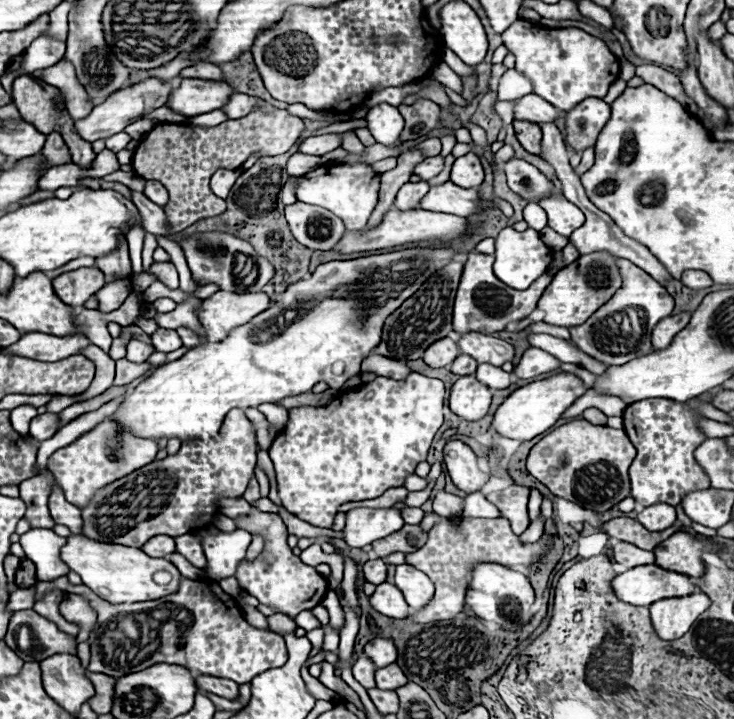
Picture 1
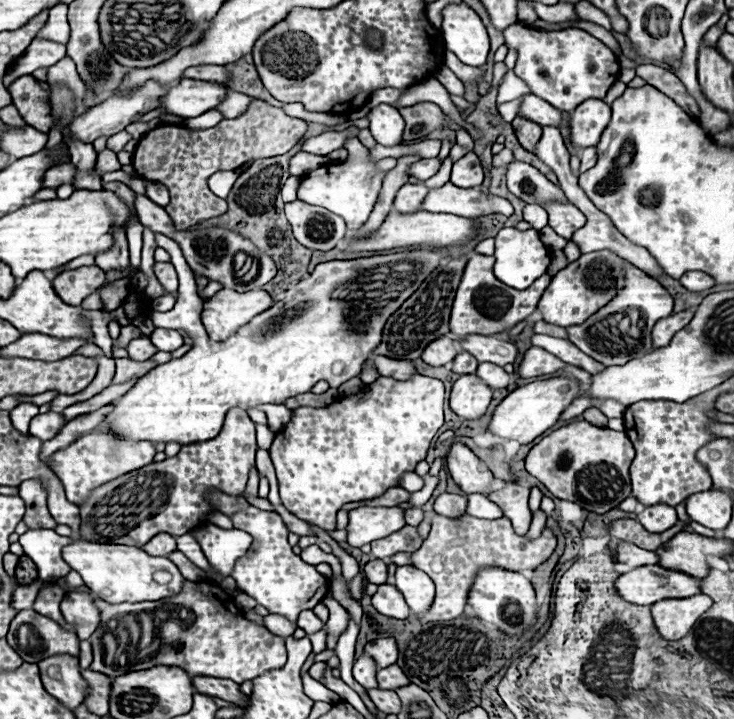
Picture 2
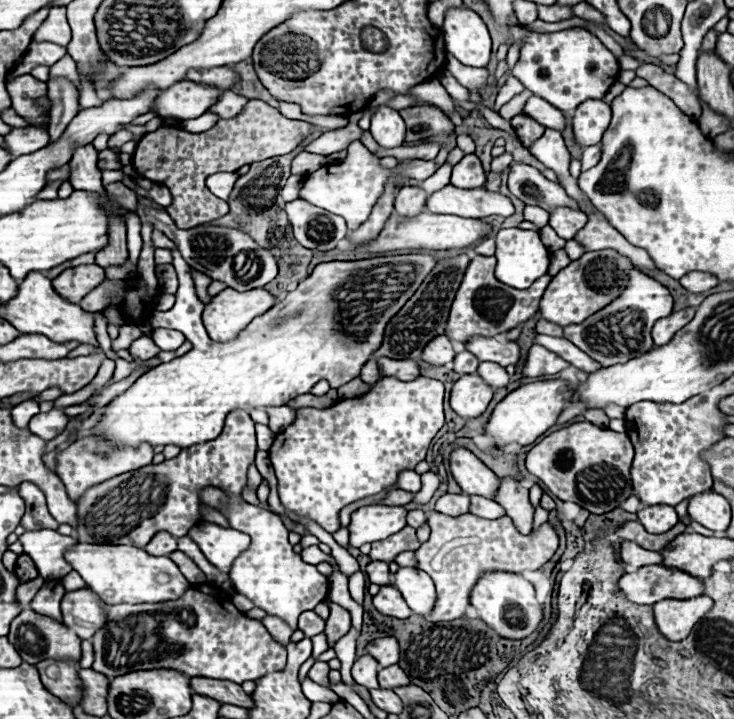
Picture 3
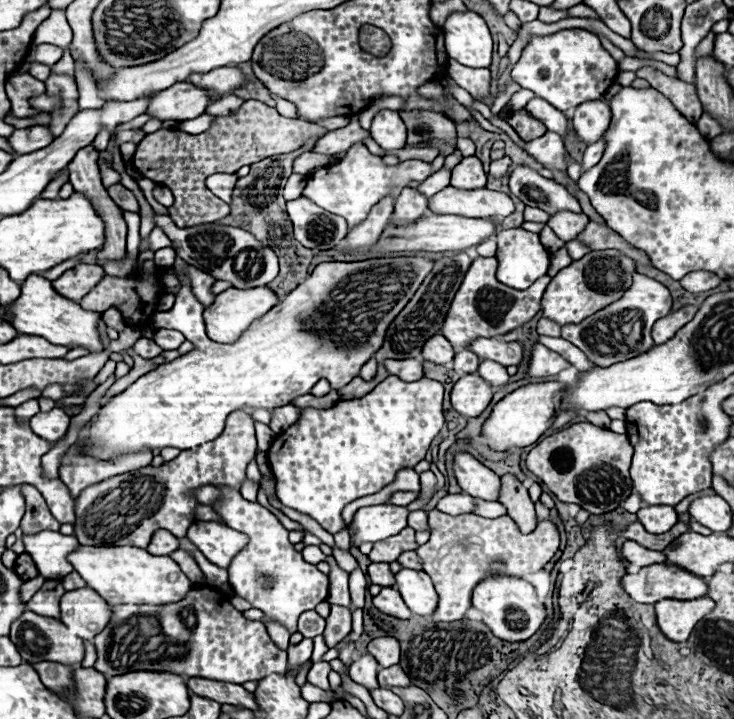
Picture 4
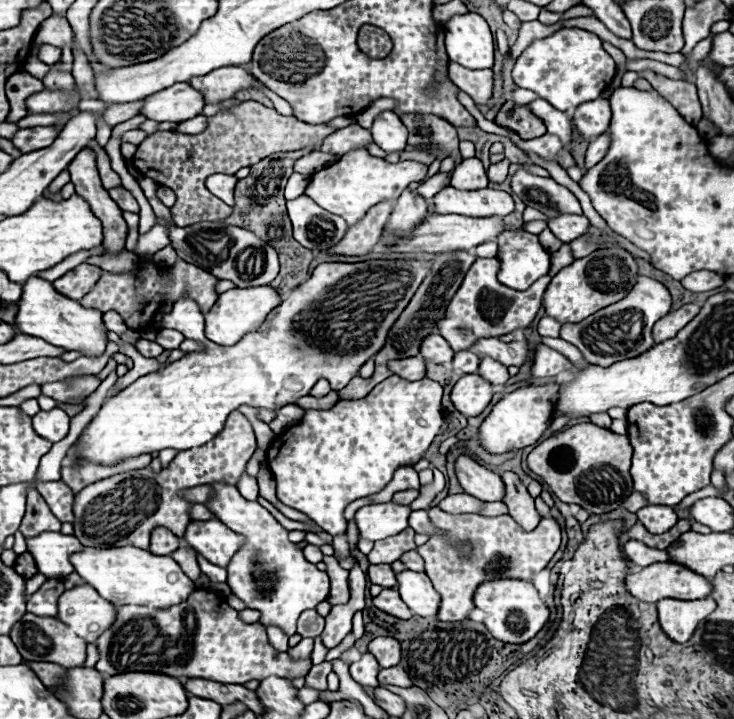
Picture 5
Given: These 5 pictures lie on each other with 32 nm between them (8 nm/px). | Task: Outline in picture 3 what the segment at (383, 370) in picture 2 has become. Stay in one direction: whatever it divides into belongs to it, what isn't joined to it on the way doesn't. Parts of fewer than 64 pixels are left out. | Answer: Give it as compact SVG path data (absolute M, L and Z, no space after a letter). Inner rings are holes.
M376 358L378 368L384 376L394 376L398 380L412 380L420 376L418 364L414 360L392 360L392 358Z

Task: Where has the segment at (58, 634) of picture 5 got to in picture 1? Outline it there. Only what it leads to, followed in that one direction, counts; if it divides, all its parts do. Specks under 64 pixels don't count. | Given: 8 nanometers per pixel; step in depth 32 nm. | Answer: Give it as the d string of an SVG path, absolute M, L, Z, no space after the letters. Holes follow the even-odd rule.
M18 610L10 616L4 642L26 662L40 662L64 652L76 654L76 638L68 638L34 610Z

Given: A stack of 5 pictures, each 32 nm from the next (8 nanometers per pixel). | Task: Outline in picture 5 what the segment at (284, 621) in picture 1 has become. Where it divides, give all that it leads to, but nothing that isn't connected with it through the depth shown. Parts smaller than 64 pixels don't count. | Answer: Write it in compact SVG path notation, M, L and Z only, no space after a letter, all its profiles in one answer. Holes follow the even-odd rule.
M268 626L268 638L270 638L270 644L280 650L280 652L286 652L288 650L288 634L282 630L282 628L276 628L276 626Z

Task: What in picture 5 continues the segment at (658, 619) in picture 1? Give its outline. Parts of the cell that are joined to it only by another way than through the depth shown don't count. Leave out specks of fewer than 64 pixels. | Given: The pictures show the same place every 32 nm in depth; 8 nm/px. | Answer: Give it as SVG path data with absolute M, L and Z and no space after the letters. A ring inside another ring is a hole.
M664 598L656 604L656 608L664 634L674 642L688 642L698 622L714 612L716 602L712 598L700 598L696 602L676 602L676 598Z

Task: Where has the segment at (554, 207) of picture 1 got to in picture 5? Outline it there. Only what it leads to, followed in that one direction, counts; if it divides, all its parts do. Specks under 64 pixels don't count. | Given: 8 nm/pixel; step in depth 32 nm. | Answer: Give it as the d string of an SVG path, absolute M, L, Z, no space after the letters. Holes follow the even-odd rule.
M558 214L556 218L548 220L548 228L562 242L572 242L580 238L580 234L584 234L588 224L590 224L588 218L582 214Z

